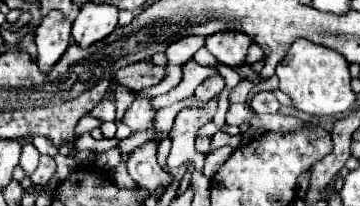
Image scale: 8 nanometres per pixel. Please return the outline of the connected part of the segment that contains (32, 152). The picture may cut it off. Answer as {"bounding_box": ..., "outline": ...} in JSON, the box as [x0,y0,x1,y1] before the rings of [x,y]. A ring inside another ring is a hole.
{"bounding_box":[19,142,39,176],"outline":[[[27,142],[23,146],[23,150],[21,150],[21,162],[19,162],[19,166],[25,170],[27,176],[31,176],[35,172],[35,168],[37,168],[37,162],[39,162],[39,150],[31,142]]]}

